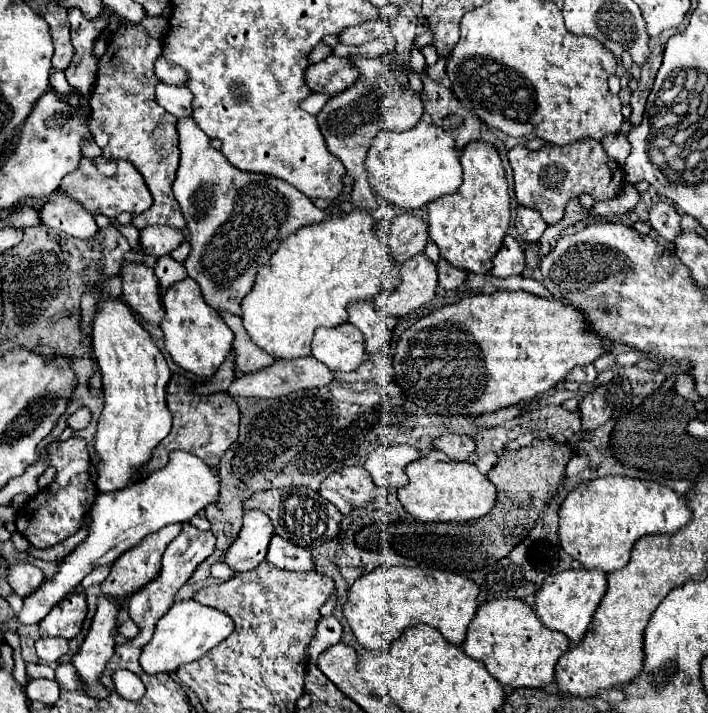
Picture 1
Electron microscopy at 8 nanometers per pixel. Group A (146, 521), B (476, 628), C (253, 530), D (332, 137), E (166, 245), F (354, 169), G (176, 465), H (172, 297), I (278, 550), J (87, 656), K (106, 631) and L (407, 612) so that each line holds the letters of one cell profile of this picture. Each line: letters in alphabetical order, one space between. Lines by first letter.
A G
B
C
D F
E
H
I
J K
L

